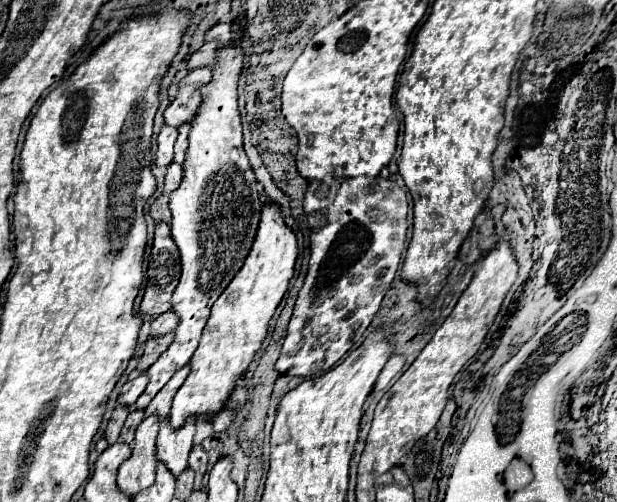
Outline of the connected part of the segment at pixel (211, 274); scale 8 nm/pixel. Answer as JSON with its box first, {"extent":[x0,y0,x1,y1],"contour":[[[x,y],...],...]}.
{"extent":[135,25,261,409],"contour":[[[233,25],[231,41],[225,47],[219,47],[215,51],[215,65],[211,67],[213,77],[207,85],[199,87],[201,91],[201,105],[197,113],[191,119],[191,131],[189,131],[189,147],[185,151],[185,163],[183,163],[183,181],[179,189],[175,189],[169,197],[169,209],[171,209],[171,237],[181,253],[181,277],[175,287],[175,293],[171,295],[171,309],[179,317],[179,325],[175,329],[173,343],[167,347],[167,351],[161,353],[161,357],[145,371],[149,377],[149,385],[143,391],[143,395],[137,399],[135,407],[145,409],[149,401],[163,389],[163,385],[179,371],[187,361],[191,359],[193,351],[199,345],[201,331],[209,319],[209,309],[215,303],[215,299],[223,293],[227,283],[235,277],[235,273],[241,269],[255,231],[259,223],[259,209],[261,209],[261,199],[259,199],[259,187],[257,179],[253,175],[253,169],[247,161],[245,149],[243,149],[243,135],[241,135],[241,117],[237,109],[237,81],[243,69],[243,37],[245,31],[241,25]]]}

